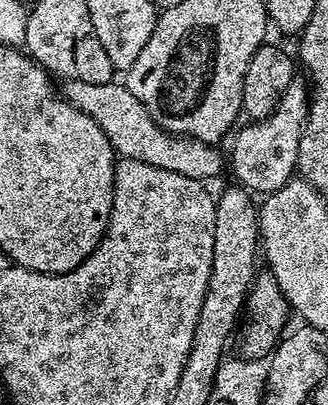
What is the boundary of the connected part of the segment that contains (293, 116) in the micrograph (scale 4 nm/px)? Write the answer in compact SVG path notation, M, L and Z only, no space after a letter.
M295 79L288 83L288 91L280 99L280 103L263 121L246 123L242 130L237 130L238 138L234 141L234 150L228 155L228 165L234 168L233 180L251 194L265 195L275 193L284 187L295 176L298 167L300 139L306 130L306 120L310 114L311 94L305 80Z

